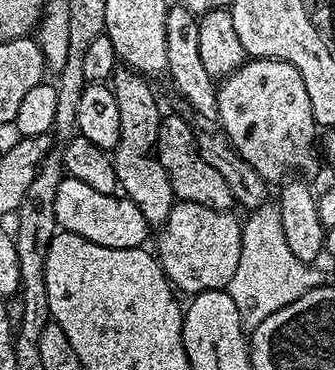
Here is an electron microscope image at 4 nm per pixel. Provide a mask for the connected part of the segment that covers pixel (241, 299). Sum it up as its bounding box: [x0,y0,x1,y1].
[228,206,316,330]

